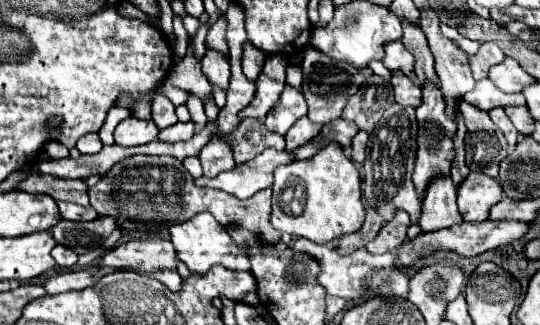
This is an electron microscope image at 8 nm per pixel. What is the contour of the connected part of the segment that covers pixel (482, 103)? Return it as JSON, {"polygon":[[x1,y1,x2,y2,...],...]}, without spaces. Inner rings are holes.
{"polygon":[[482,78,476,82,474,90,468,92,464,96,464,100,480,110,490,110,496,106,510,106,510,104,524,104,524,96,522,94,504,94,500,92,488,78]]}

